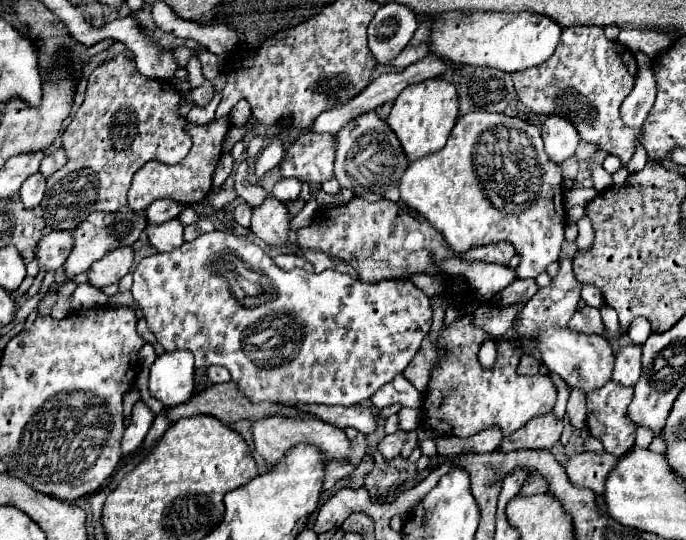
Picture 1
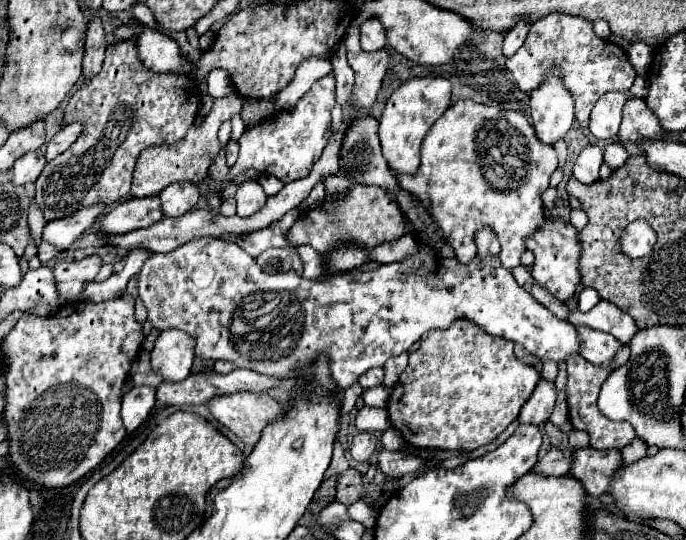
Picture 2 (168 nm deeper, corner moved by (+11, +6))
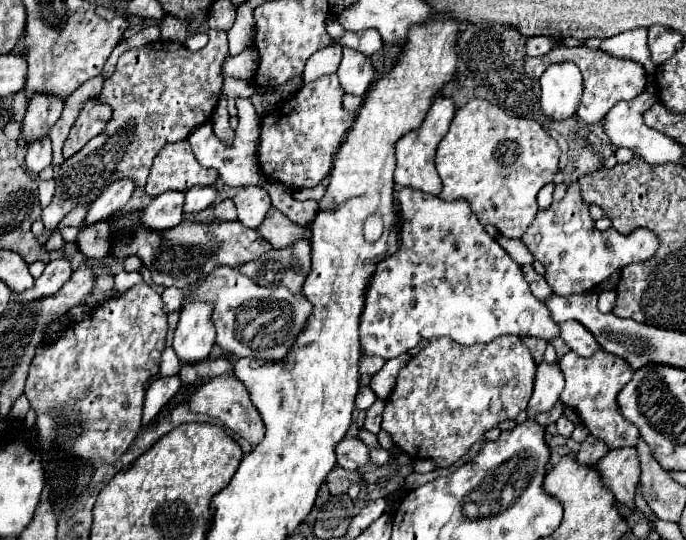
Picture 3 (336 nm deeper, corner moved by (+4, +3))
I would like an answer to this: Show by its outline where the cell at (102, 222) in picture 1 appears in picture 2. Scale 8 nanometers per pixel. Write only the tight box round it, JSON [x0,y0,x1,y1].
[100,198,162,234]

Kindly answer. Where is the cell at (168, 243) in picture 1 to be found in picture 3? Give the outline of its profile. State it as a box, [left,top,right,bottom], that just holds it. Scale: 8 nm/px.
[113,271,143,297]

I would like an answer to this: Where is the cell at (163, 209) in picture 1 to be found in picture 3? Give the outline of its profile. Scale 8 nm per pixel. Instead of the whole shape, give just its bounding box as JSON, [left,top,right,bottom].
[183,187,215,215]

